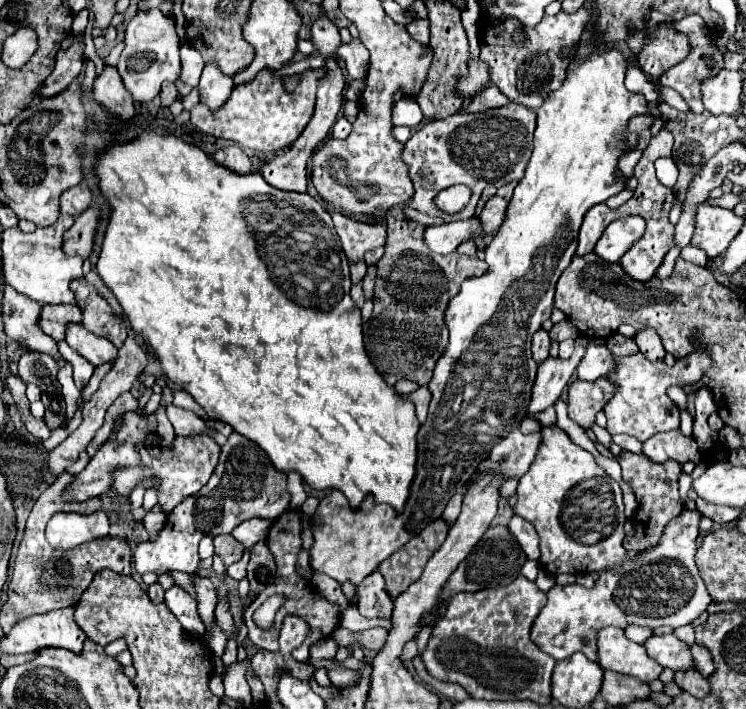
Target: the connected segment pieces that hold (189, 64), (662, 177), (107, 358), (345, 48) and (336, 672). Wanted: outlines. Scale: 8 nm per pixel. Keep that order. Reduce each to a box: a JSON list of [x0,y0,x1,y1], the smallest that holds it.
[[181,44,205,86],[655,158,677,188],[65,322,117,366],[337,38,370,80],[329,666,359,686]]

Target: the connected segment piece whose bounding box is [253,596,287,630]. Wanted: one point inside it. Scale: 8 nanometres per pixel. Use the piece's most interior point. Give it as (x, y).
(263, 616)

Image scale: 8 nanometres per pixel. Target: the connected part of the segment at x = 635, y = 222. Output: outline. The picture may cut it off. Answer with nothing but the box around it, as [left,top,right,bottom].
[595,216,645,262]

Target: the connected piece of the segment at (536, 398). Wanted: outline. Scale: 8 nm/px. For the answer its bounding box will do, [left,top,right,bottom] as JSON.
[527,338,585,414]

